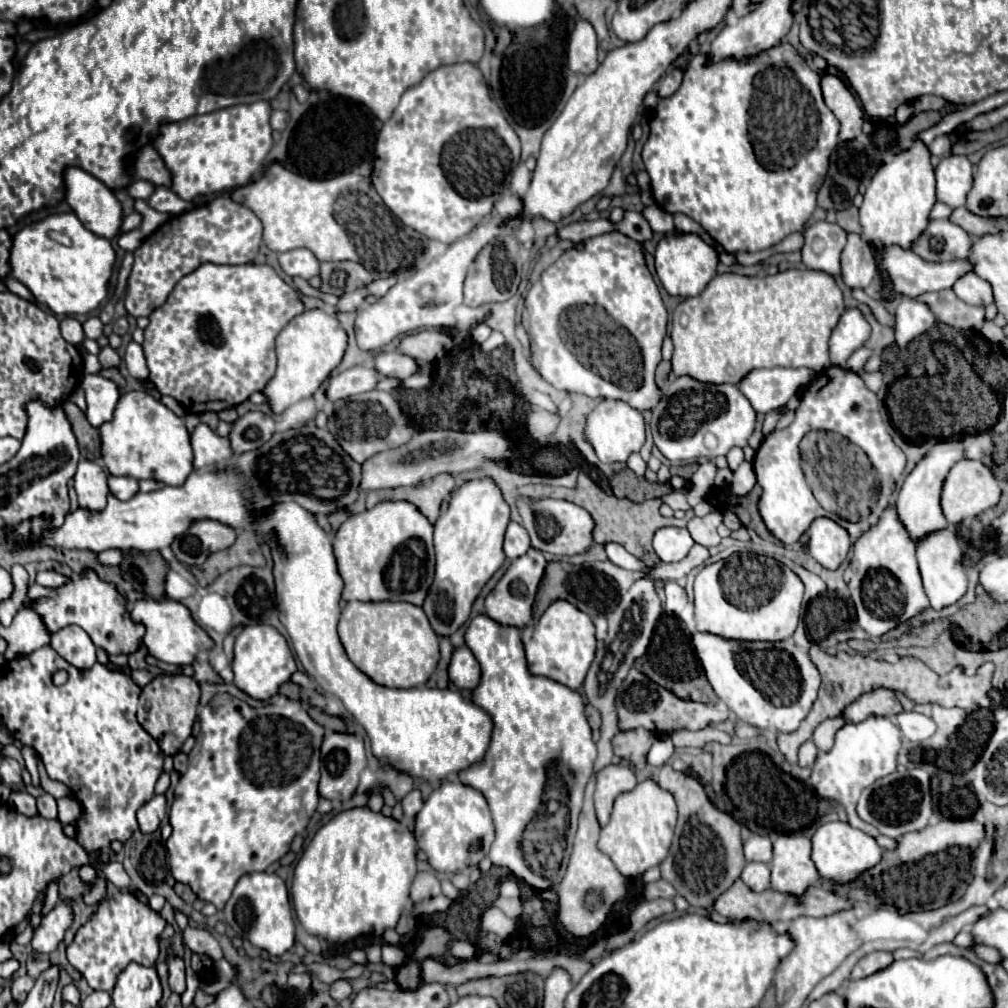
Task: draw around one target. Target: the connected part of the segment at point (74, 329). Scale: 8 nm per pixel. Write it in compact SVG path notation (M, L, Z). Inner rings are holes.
M65 317L61 321L61 335L63 335L65 341L69 341L73 345L81 345L81 341L85 337L83 329L81 329L81 323L77 319L73 319L73 317Z

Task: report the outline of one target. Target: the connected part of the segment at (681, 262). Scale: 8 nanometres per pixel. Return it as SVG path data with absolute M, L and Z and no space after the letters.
M697 233L663 237L655 251L655 269L663 287L671 295L679 295L679 297L693 297L701 293L705 285L717 275L717 263L719 263L719 253Z

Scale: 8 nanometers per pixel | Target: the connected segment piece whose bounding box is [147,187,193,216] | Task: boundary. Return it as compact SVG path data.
M157 187L157 189L153 191L153 195L149 197L147 203L149 203L153 209L169 213L172 216L180 215L193 208L192 202L183 201L183 199L179 198L171 189L165 189L165 187Z

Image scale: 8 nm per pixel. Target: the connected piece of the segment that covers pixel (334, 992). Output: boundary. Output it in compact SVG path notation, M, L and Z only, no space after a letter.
M339 979L339 981L335 981L335 983L331 985L331 997L333 997L335 1001L347 999L347 997L351 997L351 993L353 993L353 989L351 989L351 985L349 985L347 979Z

